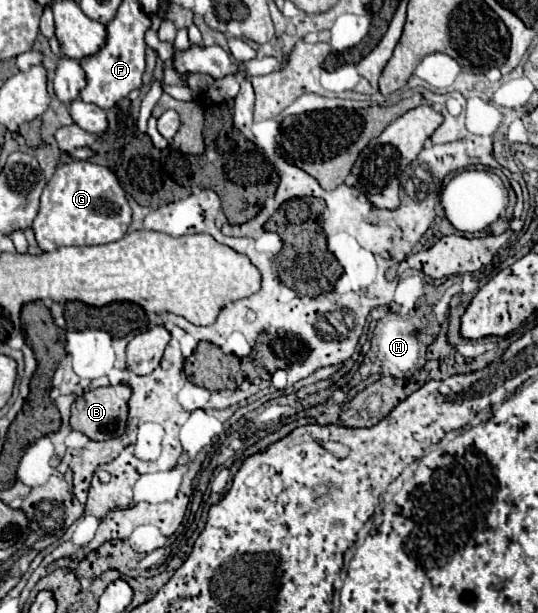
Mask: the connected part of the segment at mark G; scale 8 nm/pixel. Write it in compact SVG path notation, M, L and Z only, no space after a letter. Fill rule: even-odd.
M72 161L58 165L44 187L40 211L34 219L34 235L42 251L56 251L66 245L104 245L126 235L132 221L132 209L112 169Z

